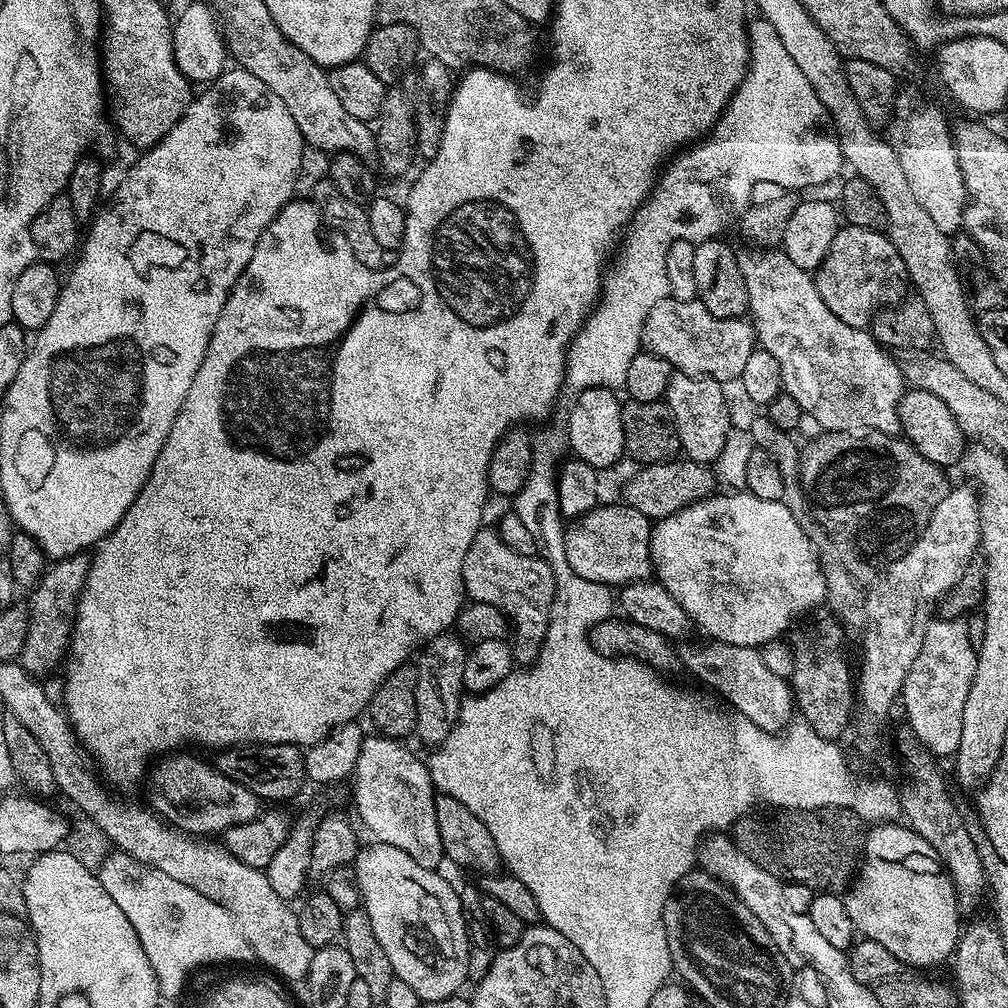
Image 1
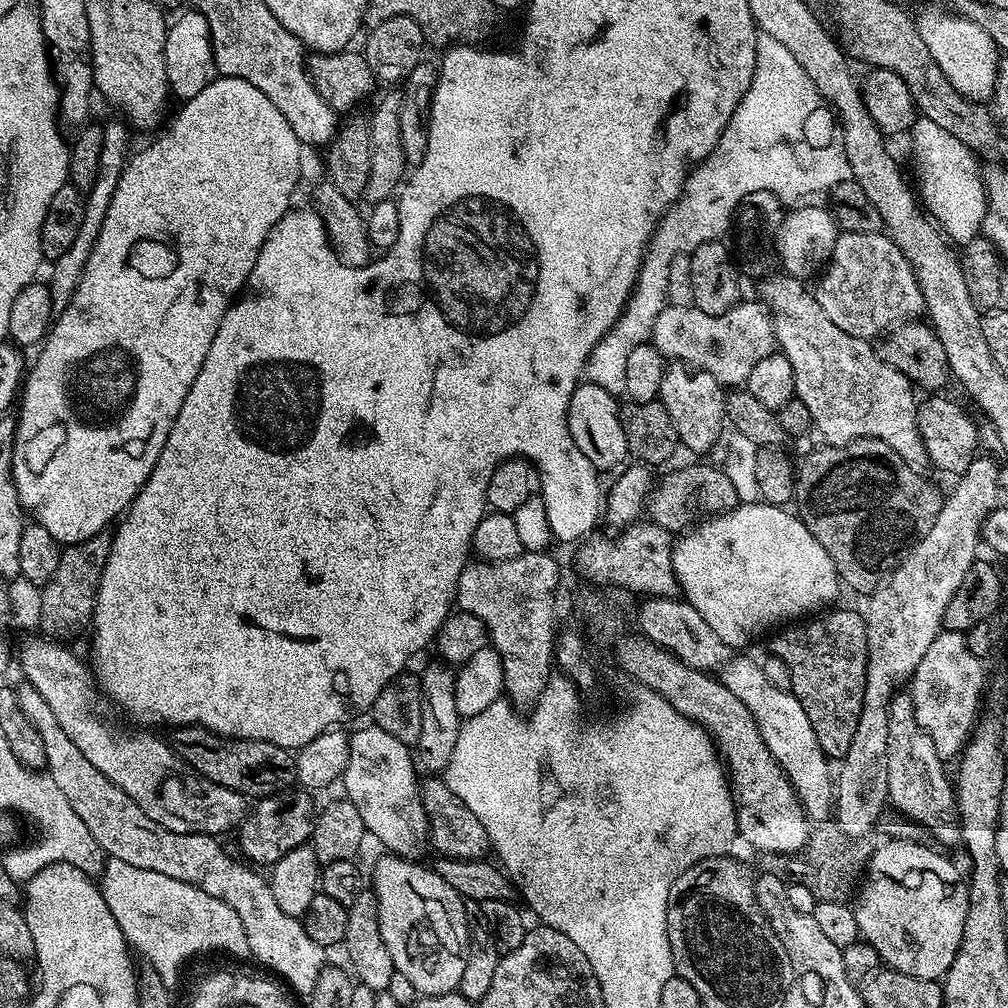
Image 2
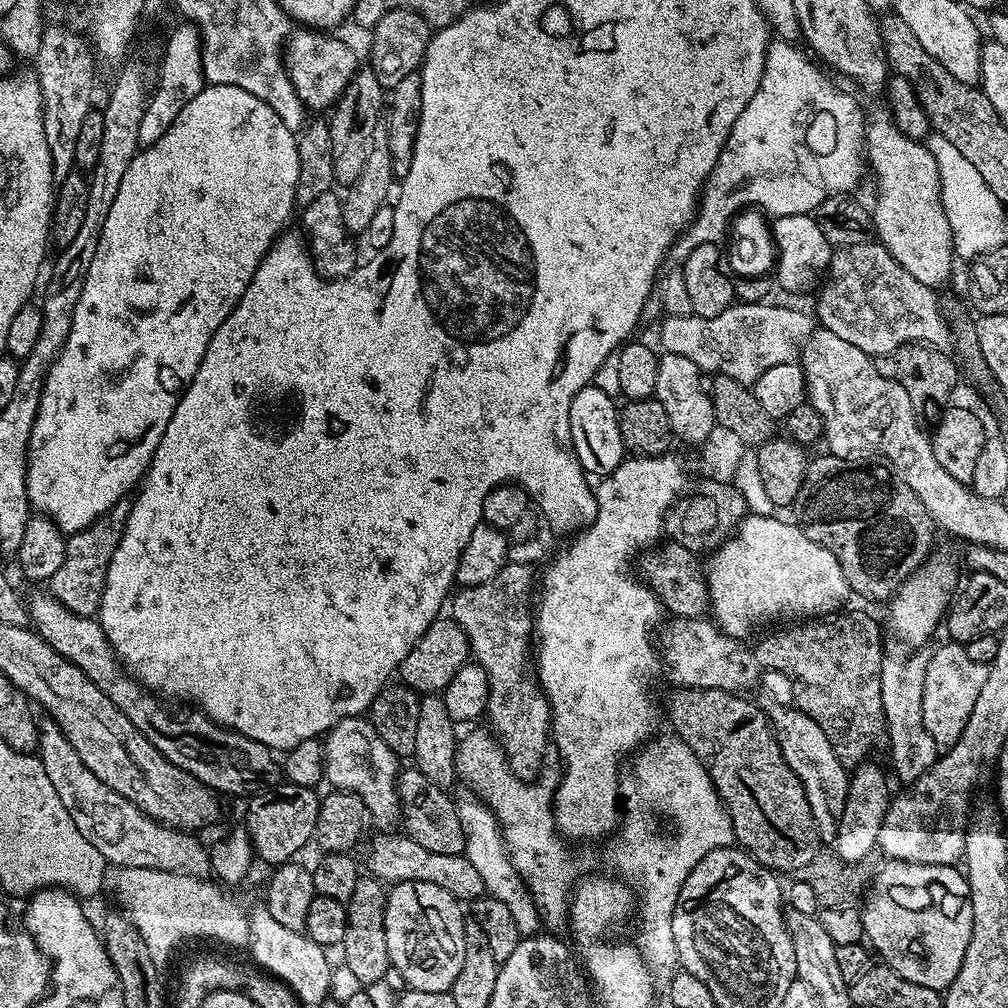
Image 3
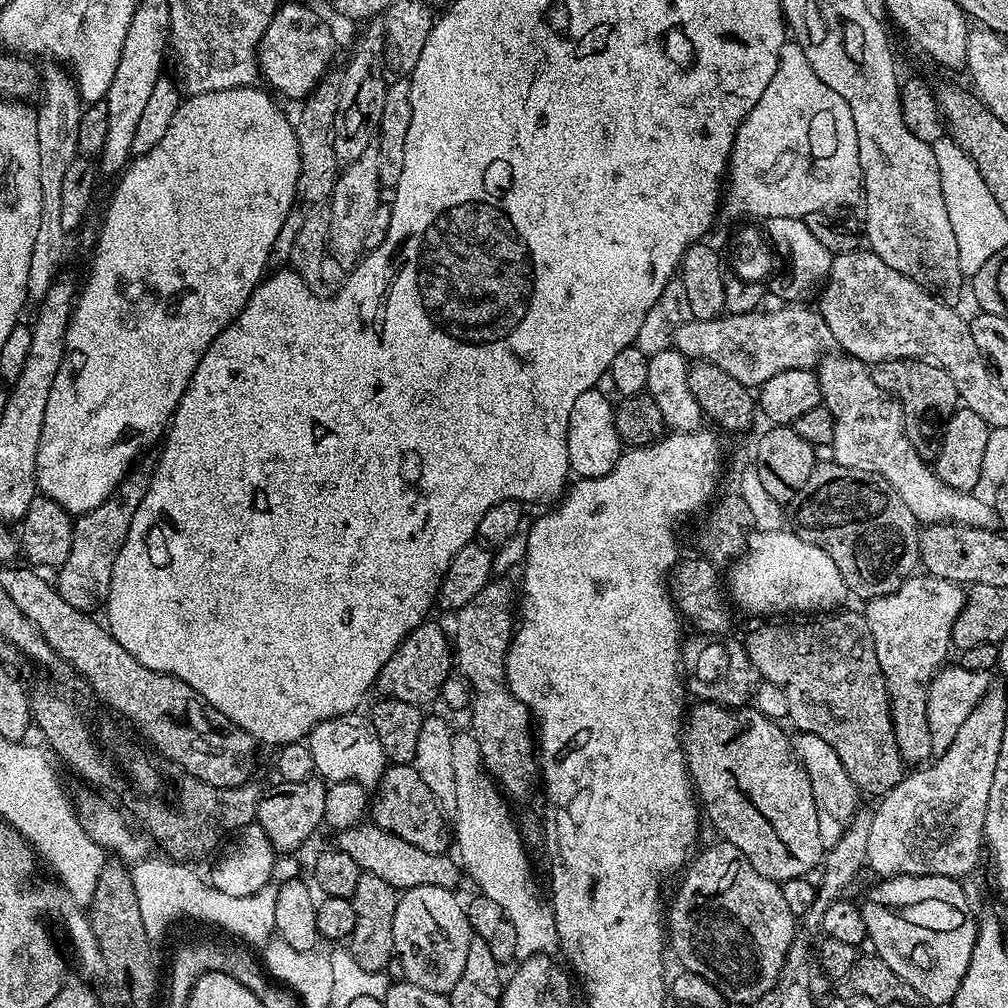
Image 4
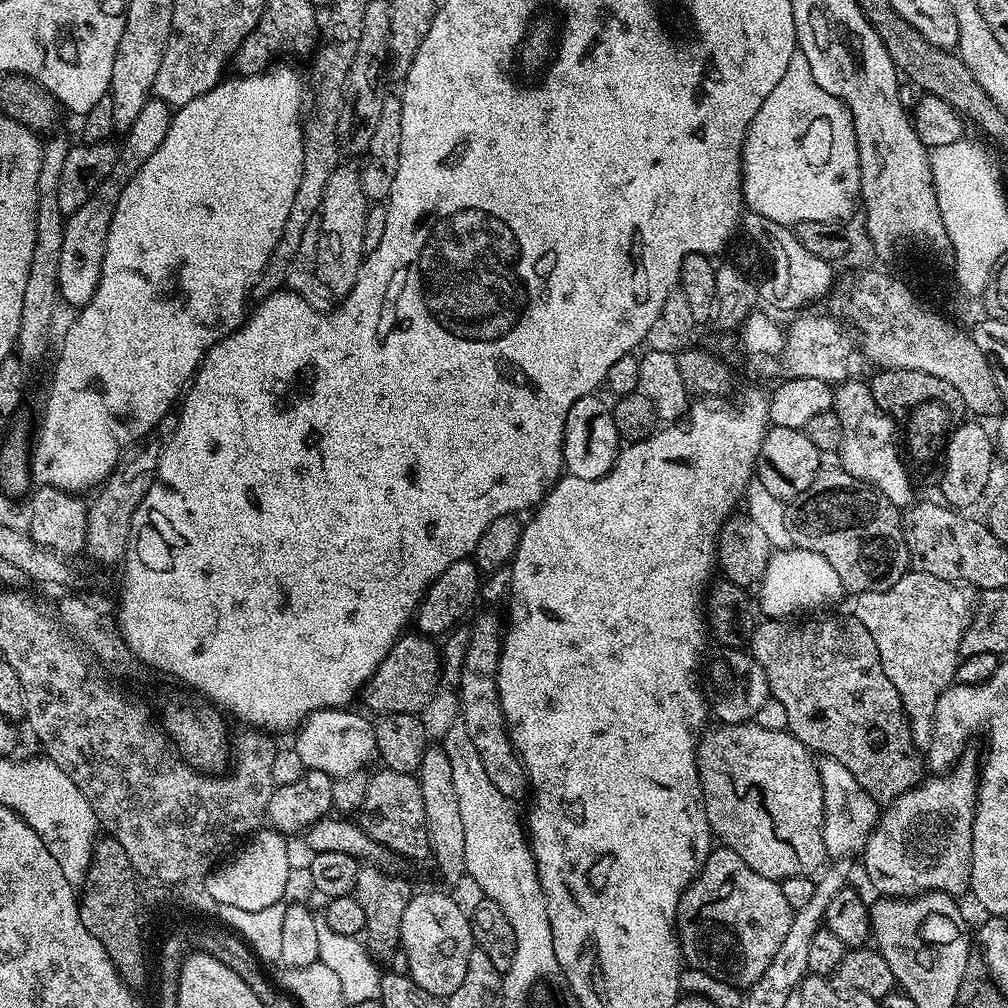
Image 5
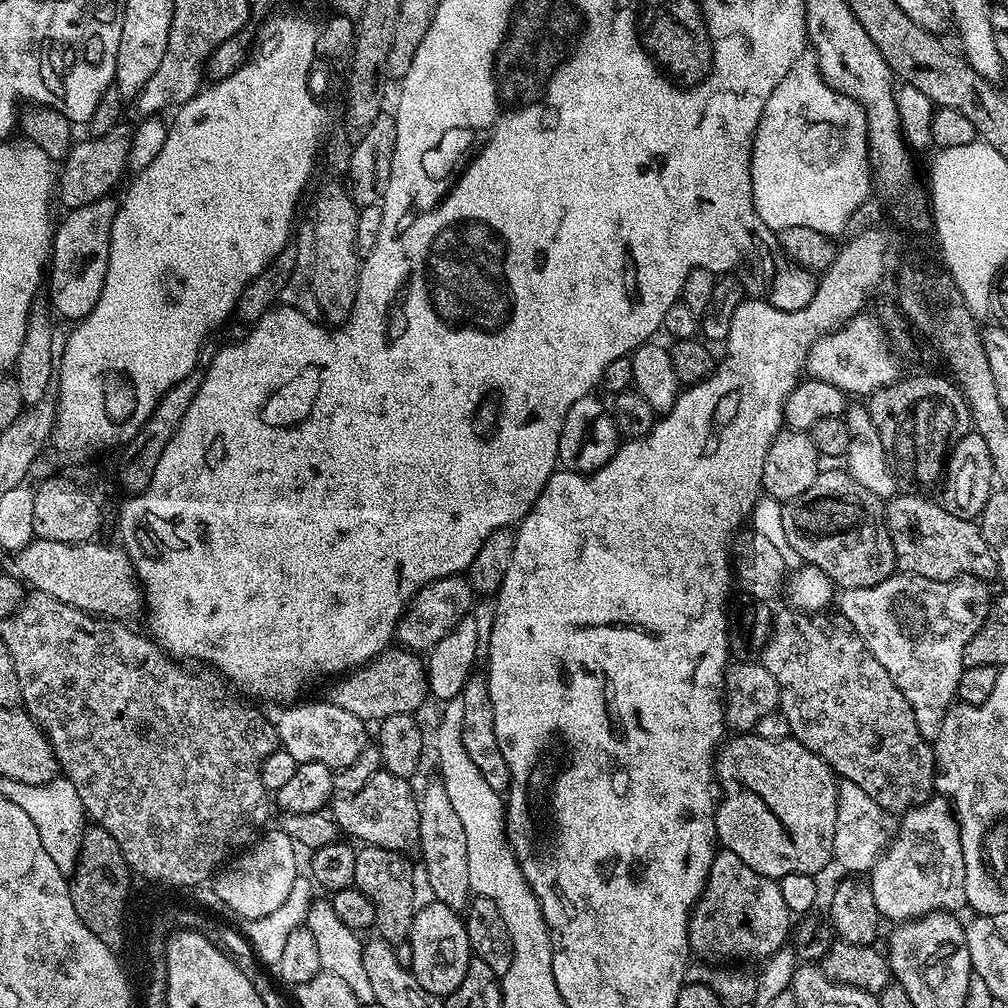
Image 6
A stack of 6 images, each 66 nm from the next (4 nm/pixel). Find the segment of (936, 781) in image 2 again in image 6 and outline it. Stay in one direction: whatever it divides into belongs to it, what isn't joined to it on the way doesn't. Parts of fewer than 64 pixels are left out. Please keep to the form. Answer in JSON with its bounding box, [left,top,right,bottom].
[839,574,989,741]

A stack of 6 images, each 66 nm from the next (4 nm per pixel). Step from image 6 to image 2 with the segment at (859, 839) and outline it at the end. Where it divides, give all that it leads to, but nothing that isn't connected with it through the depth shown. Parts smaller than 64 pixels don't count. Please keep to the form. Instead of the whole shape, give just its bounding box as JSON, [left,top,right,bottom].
[718,654,834,822]

